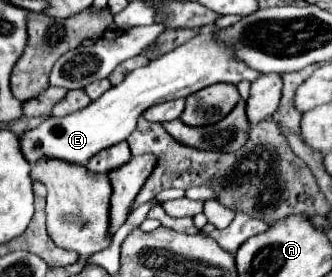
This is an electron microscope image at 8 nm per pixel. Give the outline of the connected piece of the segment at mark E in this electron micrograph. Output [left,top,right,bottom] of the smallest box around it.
[21,25,259,165]

